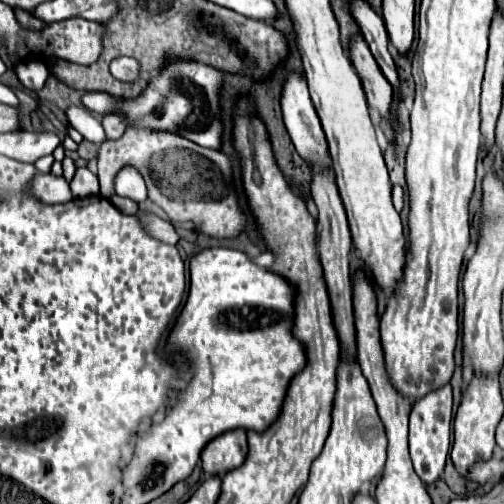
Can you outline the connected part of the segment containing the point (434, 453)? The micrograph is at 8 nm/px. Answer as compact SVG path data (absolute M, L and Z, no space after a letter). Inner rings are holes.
M451 383L439 387L439 391L427 393L423 399L415 401L411 407L409 417L409 453L413 459L415 473L421 477L423 483L435 483L445 467L445 459L449 453L449 423L451 423L451 405L453 393Z

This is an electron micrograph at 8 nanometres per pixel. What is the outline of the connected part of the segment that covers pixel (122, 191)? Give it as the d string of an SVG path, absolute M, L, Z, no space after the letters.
M133 167L119 171L119 175L115 177L115 193L127 199L133 199L135 203L141 203L147 199L145 181L139 175L139 171Z

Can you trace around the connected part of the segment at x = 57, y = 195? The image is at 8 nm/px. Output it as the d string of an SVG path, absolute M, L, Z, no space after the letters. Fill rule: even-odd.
M37 173L31 185L31 193L43 203L67 203L73 199L65 177L55 177L51 173Z

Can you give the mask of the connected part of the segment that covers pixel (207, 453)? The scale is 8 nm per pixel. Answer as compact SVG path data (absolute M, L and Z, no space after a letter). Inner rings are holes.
M235 429L235 433L223 433L223 437L215 437L209 441L201 453L203 471L209 475L225 475L227 471L239 467L247 457L247 437L243 429Z

